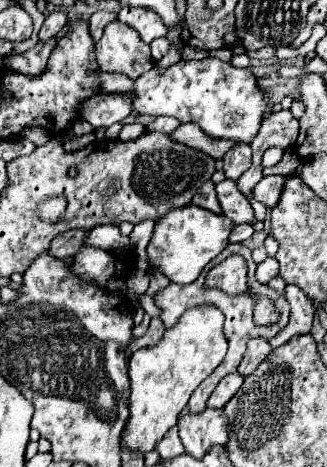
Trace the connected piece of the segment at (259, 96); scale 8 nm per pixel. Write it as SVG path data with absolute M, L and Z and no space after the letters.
M212 57L202 61L180 61L168 71L158 69L155 64L136 81L106 71L100 71L98 77L104 93L130 95L136 113L154 117L170 115L182 123L196 123L210 137L240 139L242 143L250 143L258 133L268 103L268 97L256 87L256 77L248 69L238 69Z

